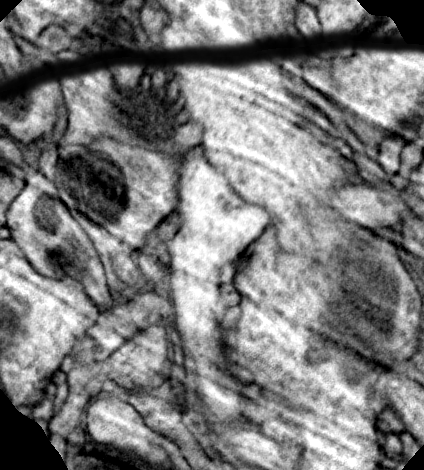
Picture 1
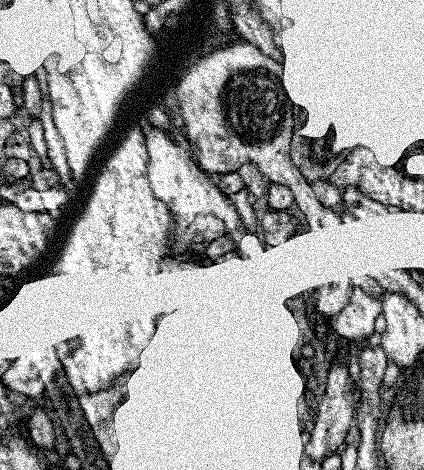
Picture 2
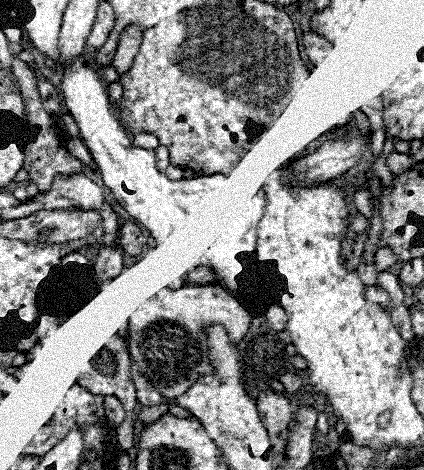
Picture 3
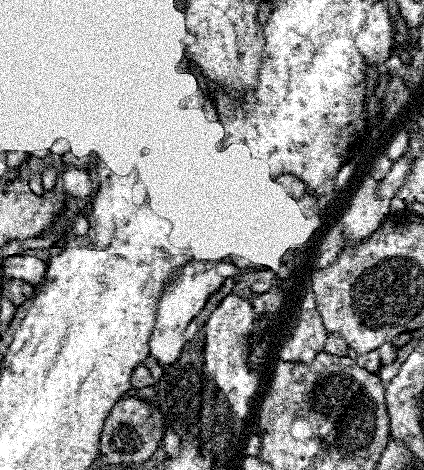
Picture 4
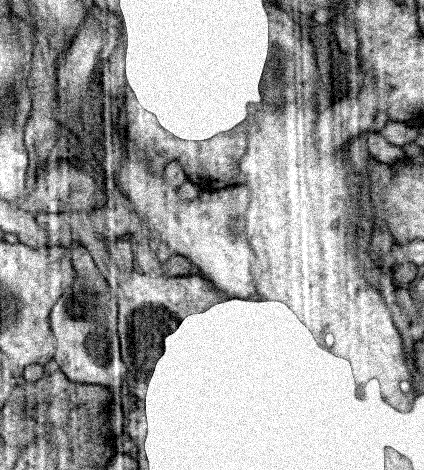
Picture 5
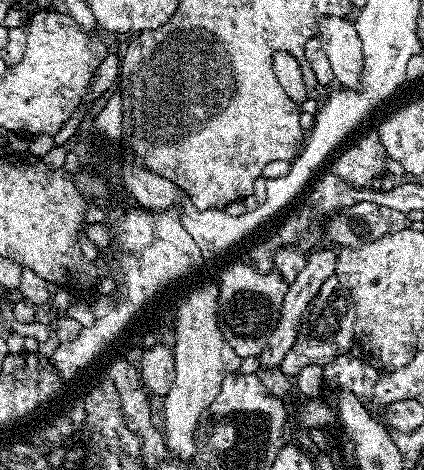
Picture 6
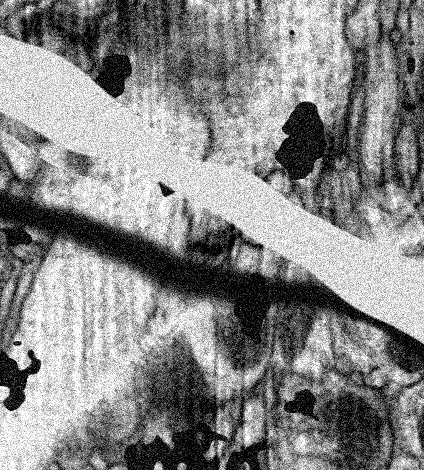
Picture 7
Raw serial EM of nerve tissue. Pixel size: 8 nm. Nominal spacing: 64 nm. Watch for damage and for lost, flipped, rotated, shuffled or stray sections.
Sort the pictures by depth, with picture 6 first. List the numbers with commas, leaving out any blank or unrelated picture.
6, 3, 1, 5, 2, 7, 4

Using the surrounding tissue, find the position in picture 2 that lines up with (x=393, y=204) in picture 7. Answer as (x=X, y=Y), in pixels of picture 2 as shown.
(x=358, y=316)

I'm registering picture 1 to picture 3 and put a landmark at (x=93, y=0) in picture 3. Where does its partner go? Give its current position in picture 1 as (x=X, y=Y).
(x=295, y=457)

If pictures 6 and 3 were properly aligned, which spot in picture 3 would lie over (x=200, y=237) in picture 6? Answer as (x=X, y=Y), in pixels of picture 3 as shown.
(x=253, y=220)

